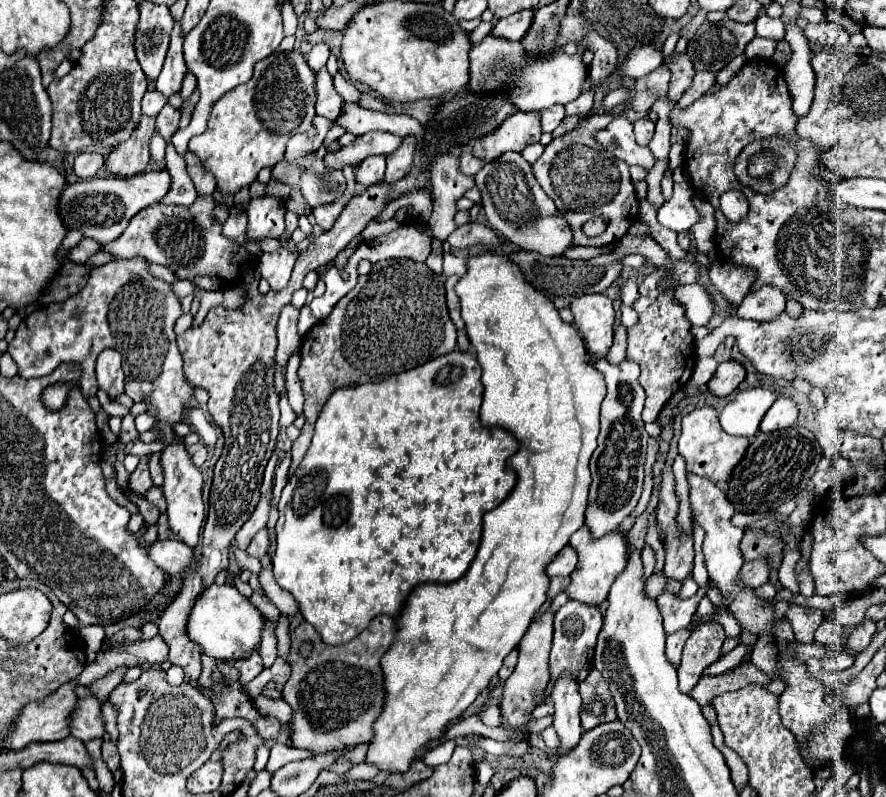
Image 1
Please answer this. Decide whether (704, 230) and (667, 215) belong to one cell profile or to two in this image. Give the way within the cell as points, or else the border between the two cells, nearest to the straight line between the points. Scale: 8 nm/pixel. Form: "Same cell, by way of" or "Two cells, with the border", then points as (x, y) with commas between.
Two cells, with the border (691, 231), (691, 229), (701, 220), (700, 211), (696, 208), (695, 202), (693, 201), (693, 197), (697, 195)

